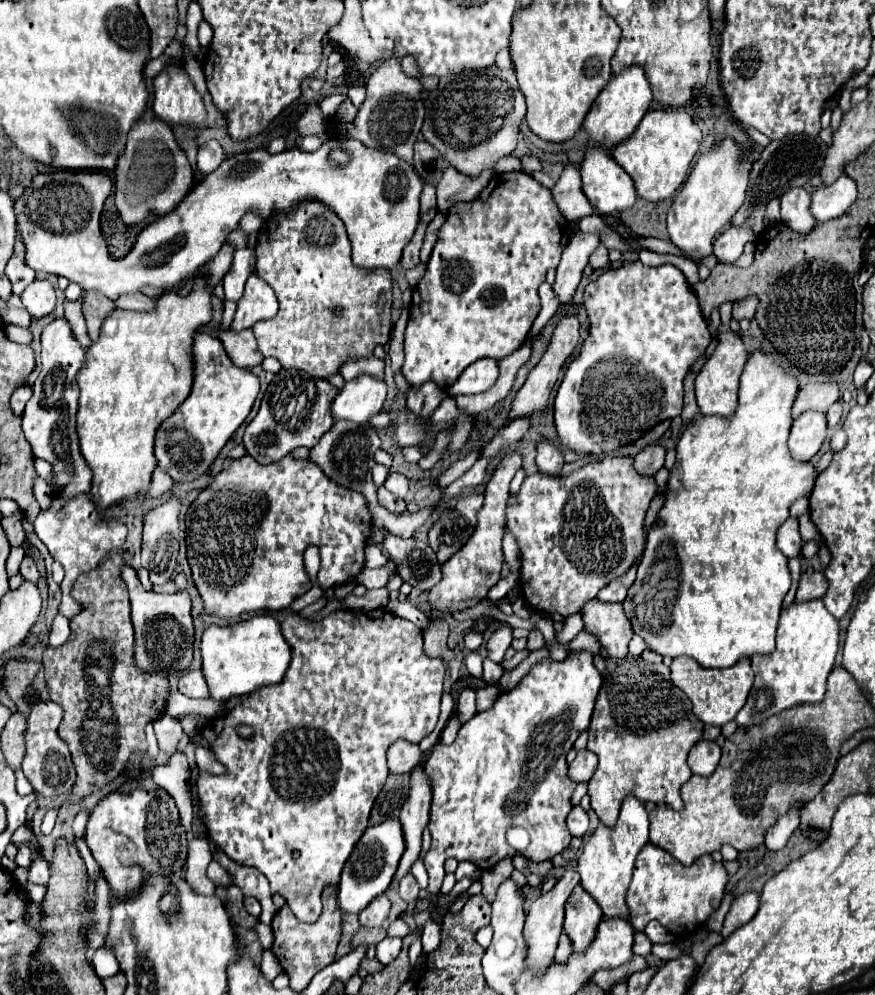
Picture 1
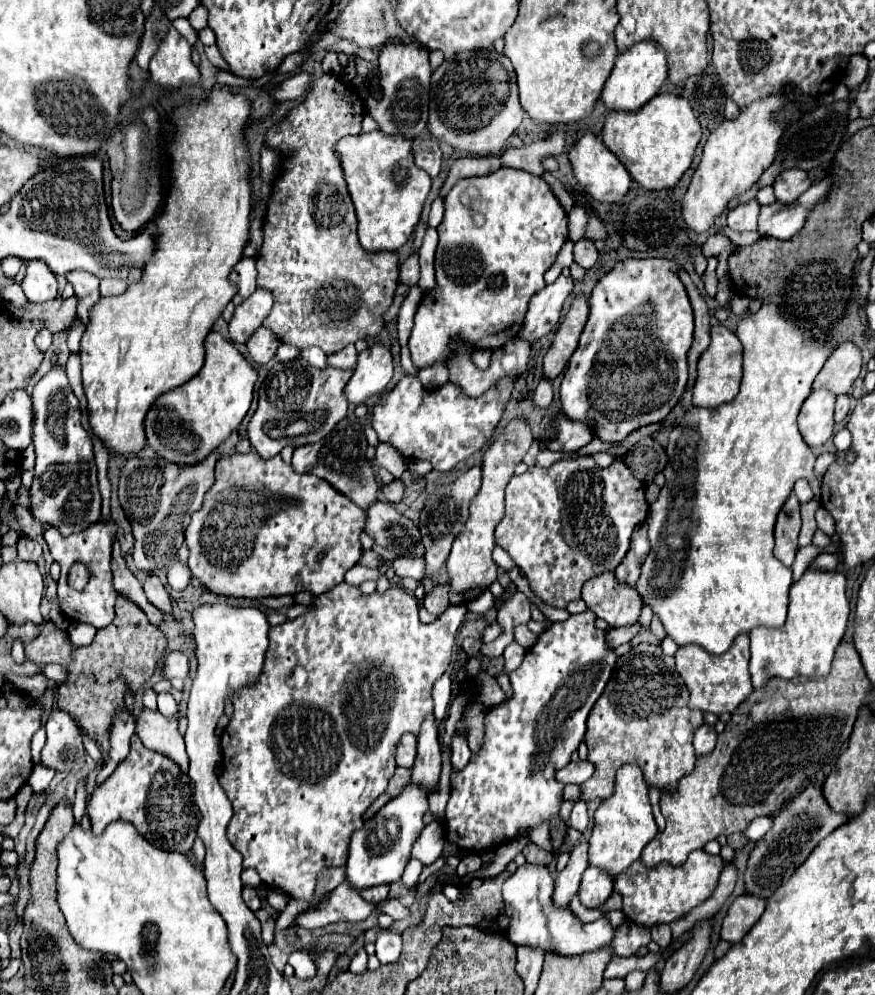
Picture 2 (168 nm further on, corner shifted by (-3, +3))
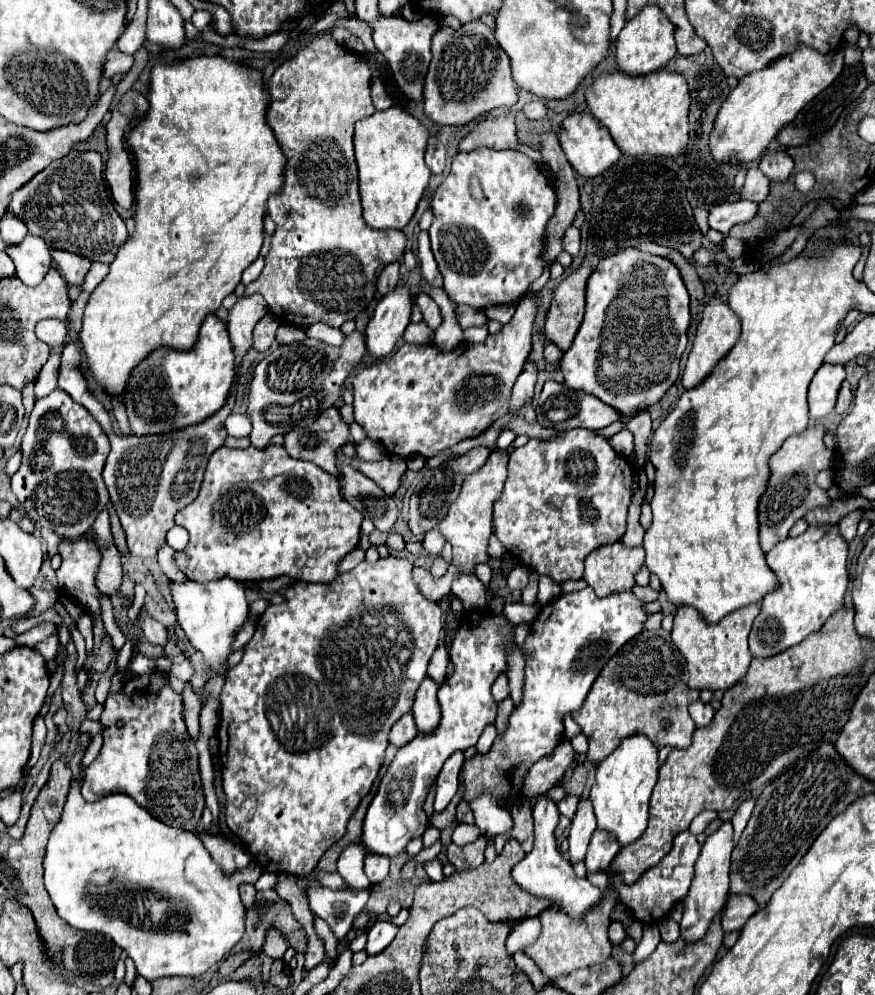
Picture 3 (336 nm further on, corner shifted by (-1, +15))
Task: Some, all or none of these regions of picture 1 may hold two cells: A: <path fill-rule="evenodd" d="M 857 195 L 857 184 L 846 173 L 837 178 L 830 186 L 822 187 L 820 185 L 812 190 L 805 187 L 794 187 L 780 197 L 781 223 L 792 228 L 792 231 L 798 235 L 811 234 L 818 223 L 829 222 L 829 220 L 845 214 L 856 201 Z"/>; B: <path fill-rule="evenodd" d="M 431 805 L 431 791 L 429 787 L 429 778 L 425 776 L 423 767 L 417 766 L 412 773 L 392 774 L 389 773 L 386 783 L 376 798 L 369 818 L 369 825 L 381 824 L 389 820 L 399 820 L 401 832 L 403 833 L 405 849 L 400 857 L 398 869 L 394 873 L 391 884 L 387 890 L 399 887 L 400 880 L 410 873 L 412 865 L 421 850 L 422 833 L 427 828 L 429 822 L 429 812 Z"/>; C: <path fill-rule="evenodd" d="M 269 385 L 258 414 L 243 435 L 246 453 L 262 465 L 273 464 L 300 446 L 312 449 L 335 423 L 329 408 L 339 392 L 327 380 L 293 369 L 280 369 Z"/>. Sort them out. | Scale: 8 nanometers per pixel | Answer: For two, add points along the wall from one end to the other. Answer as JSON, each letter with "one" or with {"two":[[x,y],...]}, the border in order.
{"A":{"two":[[811,190],[810,211],[819,222]]},"B":{"two":[[411,773],[409,791],[400,809],[399,819]]},"C":"one"}

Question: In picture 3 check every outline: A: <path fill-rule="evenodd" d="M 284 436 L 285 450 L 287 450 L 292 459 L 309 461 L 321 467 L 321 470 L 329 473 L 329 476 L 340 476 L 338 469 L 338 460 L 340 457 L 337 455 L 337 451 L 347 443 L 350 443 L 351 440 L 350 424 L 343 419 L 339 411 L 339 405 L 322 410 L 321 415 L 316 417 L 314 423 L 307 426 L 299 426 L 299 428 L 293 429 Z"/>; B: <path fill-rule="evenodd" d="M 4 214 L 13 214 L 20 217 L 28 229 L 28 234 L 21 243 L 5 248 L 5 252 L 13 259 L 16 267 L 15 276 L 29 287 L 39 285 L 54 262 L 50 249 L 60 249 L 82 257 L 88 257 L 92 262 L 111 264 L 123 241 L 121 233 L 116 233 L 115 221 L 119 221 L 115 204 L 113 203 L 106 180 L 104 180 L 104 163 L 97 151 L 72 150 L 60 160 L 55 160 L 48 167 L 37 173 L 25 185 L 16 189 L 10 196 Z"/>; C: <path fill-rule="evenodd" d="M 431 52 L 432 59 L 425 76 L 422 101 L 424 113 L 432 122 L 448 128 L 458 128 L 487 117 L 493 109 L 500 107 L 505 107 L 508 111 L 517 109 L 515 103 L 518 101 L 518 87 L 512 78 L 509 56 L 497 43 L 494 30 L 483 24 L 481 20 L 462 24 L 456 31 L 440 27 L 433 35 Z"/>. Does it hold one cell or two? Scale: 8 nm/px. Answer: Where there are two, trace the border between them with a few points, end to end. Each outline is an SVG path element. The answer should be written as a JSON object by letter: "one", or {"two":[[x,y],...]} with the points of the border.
{"A":"one","B":{"two":[[28,234],[31,233],[39,236],[50,248]]},"C":"one"}

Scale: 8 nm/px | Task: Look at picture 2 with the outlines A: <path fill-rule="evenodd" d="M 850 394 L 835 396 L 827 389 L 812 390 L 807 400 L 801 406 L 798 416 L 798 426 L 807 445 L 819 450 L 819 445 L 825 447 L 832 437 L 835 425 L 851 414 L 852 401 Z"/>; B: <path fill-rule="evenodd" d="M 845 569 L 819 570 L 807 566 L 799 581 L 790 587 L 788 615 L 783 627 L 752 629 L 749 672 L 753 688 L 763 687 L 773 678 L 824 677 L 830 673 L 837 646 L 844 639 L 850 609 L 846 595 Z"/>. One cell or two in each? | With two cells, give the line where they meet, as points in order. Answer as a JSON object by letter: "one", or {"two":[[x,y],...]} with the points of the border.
{"A":{"two":[[837,396],[833,406],[833,421],[835,424]]},"B":"one"}

